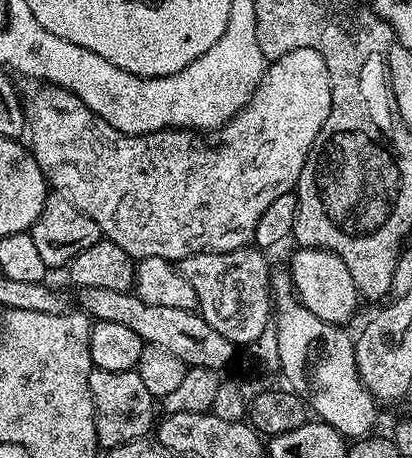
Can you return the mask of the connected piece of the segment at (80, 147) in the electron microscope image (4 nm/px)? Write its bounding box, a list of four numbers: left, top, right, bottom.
[25,48,332,264]

